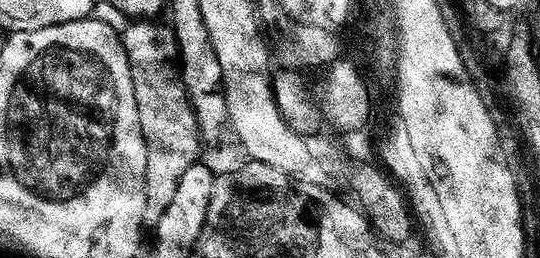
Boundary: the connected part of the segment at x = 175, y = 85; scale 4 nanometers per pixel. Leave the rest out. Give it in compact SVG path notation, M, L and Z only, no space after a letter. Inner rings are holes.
M141 18L141 19L135 20L135 23L129 25L127 28L127 31L124 29L121 34L121 37L123 40L123 47L125 48L125 50L127 52L127 59L129 60L129 62L131 64L131 72L132 72L132 74L134 74L136 76L141 76L141 105L139 108L139 115L141 116L141 128L143 129L143 134L147 138L147 216L146 216L146 221L151 224L154 224L159 221L159 217L162 216L163 213L165 212L165 208L169 204L169 200L173 200L173 192L177 192L177 184L181 180L181 176L185 176L185 168L189 168L190 166L193 165L193 163L200 161L199 120L198 120L197 116L195 115L194 106L191 105L191 97L190 97L190 95L187 94L187 88L186 88L185 84L183 83L183 76L179 69L179 40L178 40L177 36L175 35L174 29L172 28L170 23L164 22L164 24L163 24L161 22L155 22L155 21L159 21L159 20L154 20L151 18Z

